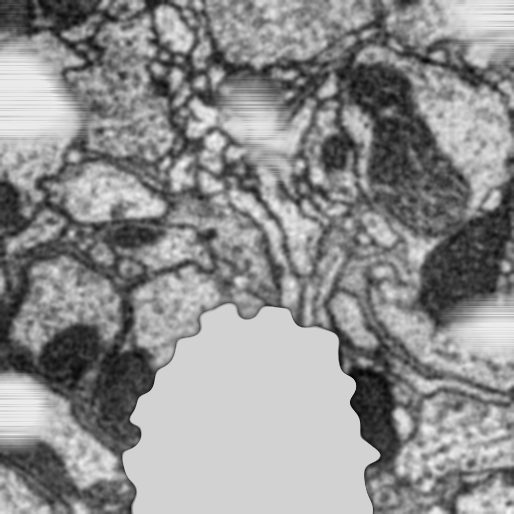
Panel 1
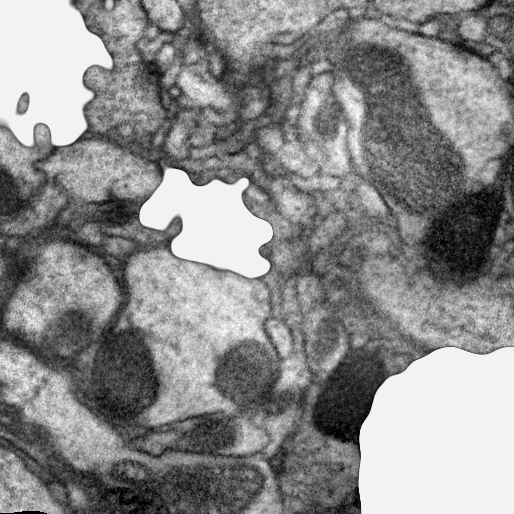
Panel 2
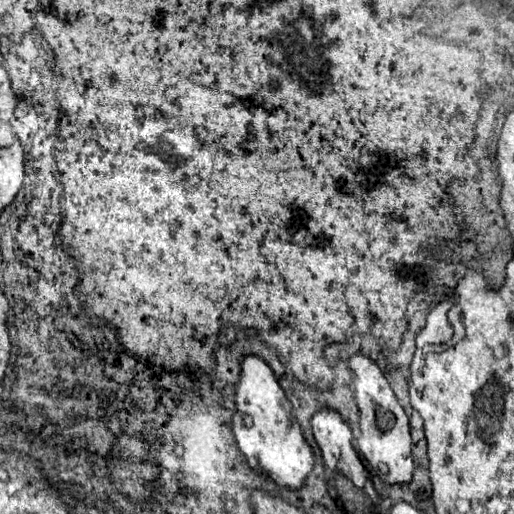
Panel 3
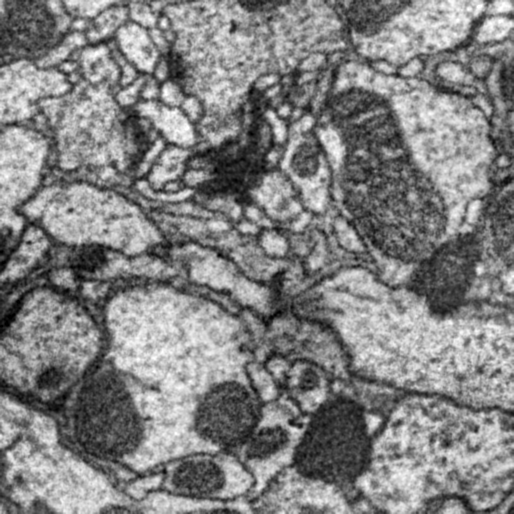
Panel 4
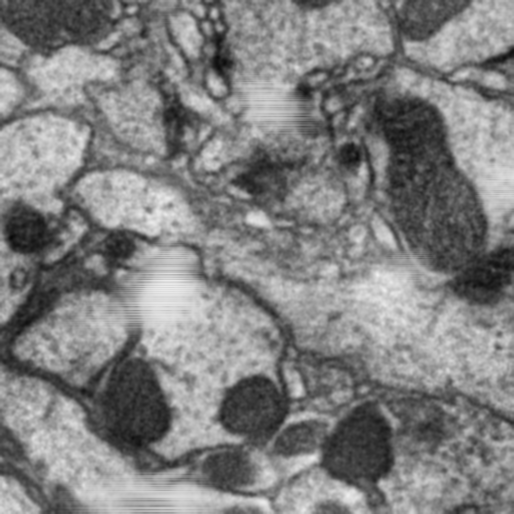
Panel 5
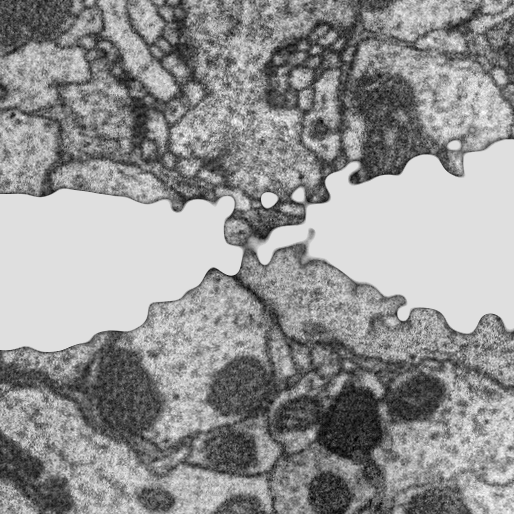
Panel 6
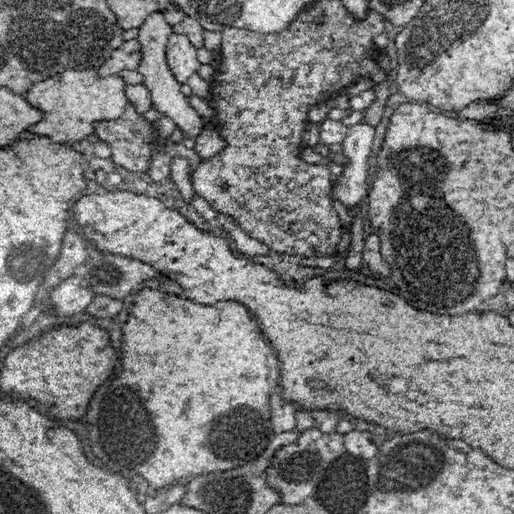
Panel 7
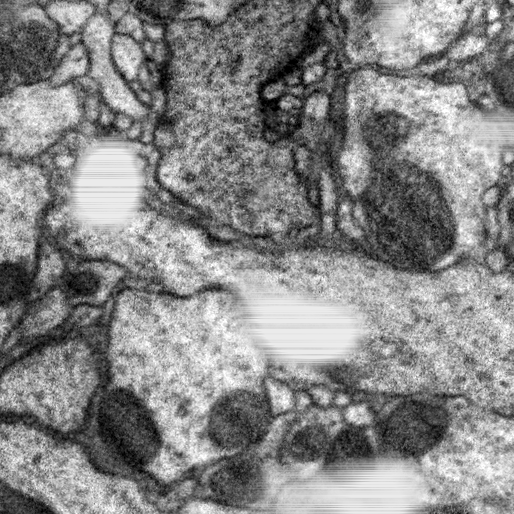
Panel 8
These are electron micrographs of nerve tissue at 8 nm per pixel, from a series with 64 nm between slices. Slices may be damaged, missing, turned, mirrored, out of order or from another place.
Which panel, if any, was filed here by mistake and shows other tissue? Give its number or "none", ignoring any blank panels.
3

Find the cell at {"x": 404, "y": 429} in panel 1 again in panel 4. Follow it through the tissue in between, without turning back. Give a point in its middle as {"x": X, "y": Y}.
{"x": 374, "y": 423}

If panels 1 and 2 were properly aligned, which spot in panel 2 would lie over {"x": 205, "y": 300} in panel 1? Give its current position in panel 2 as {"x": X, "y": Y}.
{"x": 200, "y": 277}

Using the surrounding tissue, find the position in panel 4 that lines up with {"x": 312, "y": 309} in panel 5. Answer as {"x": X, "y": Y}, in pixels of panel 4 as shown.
{"x": 279, "y": 311}

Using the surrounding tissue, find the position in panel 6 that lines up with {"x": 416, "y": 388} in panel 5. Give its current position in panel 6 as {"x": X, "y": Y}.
{"x": 403, "y": 356}

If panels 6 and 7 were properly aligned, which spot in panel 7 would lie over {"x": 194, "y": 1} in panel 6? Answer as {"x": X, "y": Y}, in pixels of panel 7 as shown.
{"x": 233, "y": 47}

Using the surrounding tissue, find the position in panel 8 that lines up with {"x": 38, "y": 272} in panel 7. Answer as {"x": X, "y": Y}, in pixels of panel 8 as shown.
{"x": 16, "y": 290}

